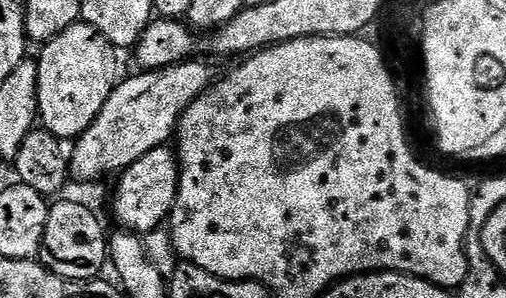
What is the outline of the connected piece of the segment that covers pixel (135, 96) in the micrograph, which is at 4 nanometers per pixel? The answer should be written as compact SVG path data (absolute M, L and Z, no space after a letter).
M189 60L179 62L173 66L167 66L161 70L146 70L136 72L133 78L117 81L116 87L110 92L106 104L102 104L102 112L90 124L85 134L75 139L73 150L70 150L70 174L73 179L80 182L96 182L107 174L115 175L122 172L130 164L142 160L146 152L165 145L175 135L176 127L180 124L180 118L194 104L199 94L204 93L214 81L212 70L204 62Z

